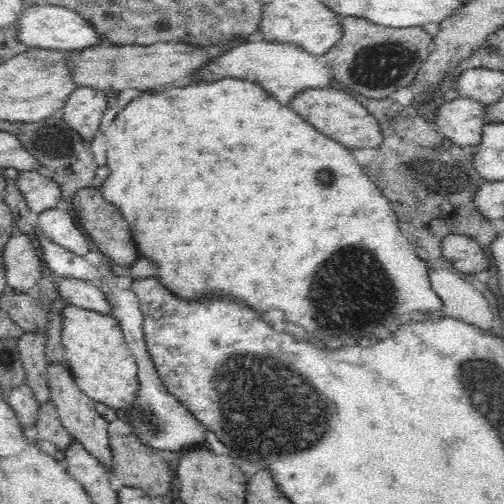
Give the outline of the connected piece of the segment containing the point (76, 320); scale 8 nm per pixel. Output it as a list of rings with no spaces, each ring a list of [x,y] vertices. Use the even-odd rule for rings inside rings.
[[[67,304],[60,310],[61,343],[66,366],[84,395],[122,413],[133,406],[138,388],[138,368],[118,319],[112,314]]]

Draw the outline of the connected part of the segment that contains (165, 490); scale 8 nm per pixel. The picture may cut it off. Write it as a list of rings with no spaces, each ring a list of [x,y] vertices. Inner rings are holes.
[[[109,434],[109,441],[113,452],[112,473],[122,479],[130,487],[141,488],[149,497],[163,498],[170,494],[172,479],[175,473],[171,470],[166,461],[157,455],[157,450],[144,444],[136,435],[115,435]]]

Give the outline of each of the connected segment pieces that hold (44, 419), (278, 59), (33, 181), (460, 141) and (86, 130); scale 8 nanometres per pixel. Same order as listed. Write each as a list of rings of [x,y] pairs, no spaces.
[[[50,401],[39,409],[36,422],[37,442],[44,448],[65,450],[72,444],[74,438],[62,426],[56,408]]]
[[[252,38],[228,48],[222,54],[214,56],[212,60],[206,60],[206,64],[200,70],[192,72],[186,80],[182,80],[178,84],[211,83],[227,78],[248,80],[260,85],[280,104],[288,105],[288,102],[304,88],[330,86],[333,76],[323,58],[314,56],[292,43],[266,42]]]
[[[20,170],[15,185],[24,195],[24,201],[31,212],[38,215],[48,208],[56,207],[56,202],[60,200],[60,187],[38,170]]]
[[[459,97],[444,102],[433,120],[435,130],[443,140],[462,148],[478,146],[484,122],[483,104]]]
[[[77,86],[74,92],[68,95],[60,116],[84,140],[92,141],[102,122],[106,110],[105,91],[90,86]]]

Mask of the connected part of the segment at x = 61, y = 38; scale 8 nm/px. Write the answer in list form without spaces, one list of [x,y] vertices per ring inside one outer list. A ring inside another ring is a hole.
[[[36,2],[35,5],[24,8],[14,23],[16,39],[27,47],[37,49],[58,49],[61,51],[82,50],[98,45],[96,29],[76,11],[56,5]]]

